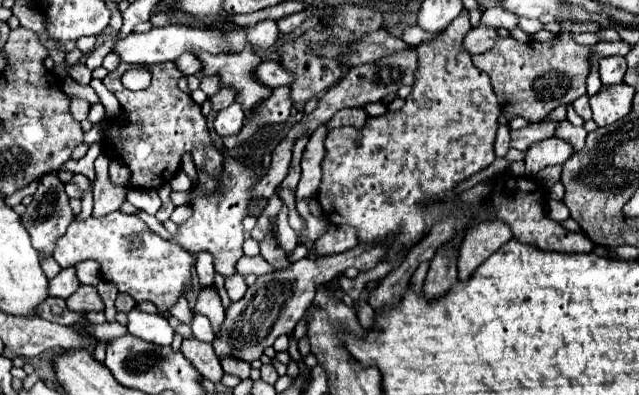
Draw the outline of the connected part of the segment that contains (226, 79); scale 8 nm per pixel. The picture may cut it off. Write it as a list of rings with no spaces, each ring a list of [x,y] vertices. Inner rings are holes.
[[[247,47],[247,51],[241,51],[239,55],[197,55],[203,69],[201,73],[205,77],[219,77],[221,89],[233,89],[235,101],[243,107],[245,121],[249,119],[249,113],[271,97],[269,87],[263,83],[257,83],[255,69],[261,63],[261,57]]]

